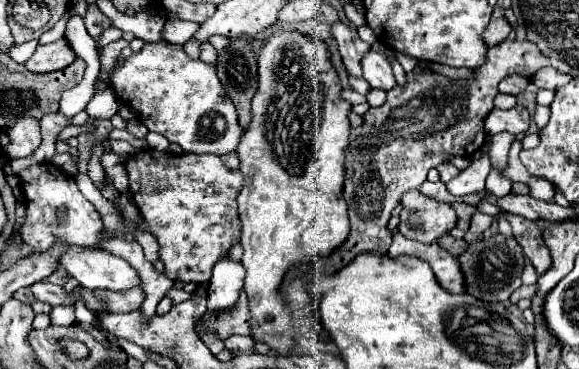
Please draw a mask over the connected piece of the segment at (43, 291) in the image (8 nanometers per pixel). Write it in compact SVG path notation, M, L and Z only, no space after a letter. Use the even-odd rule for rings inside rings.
M37 282L31 286L33 294L37 300L41 302L49 302L51 306L57 306L57 304L69 304L69 302L75 302L75 294L67 294L61 286L55 286L55 284L49 284L49 282Z

